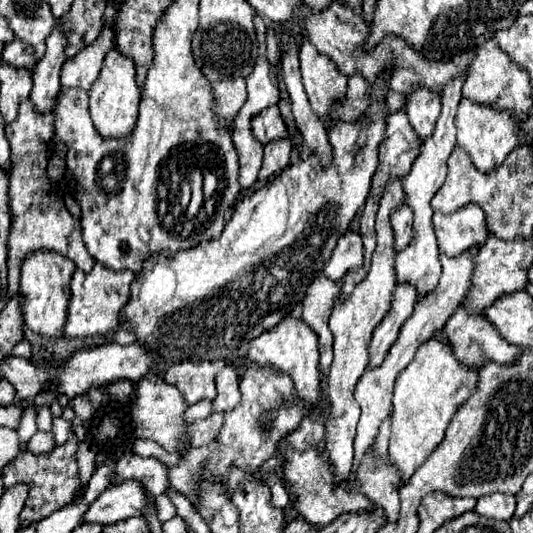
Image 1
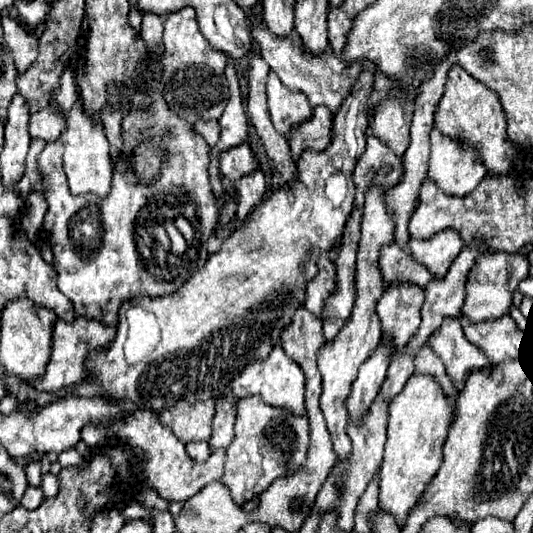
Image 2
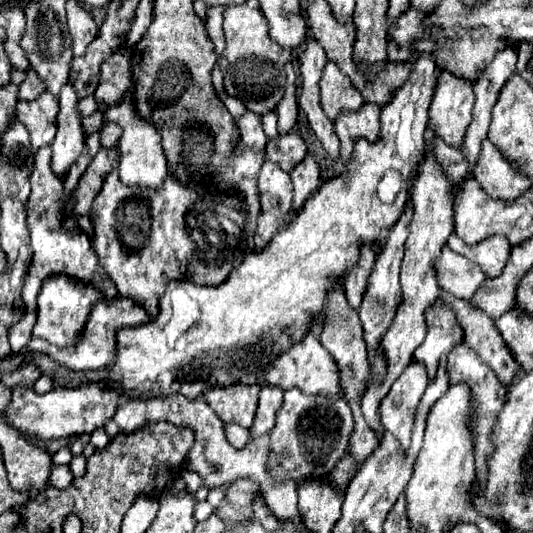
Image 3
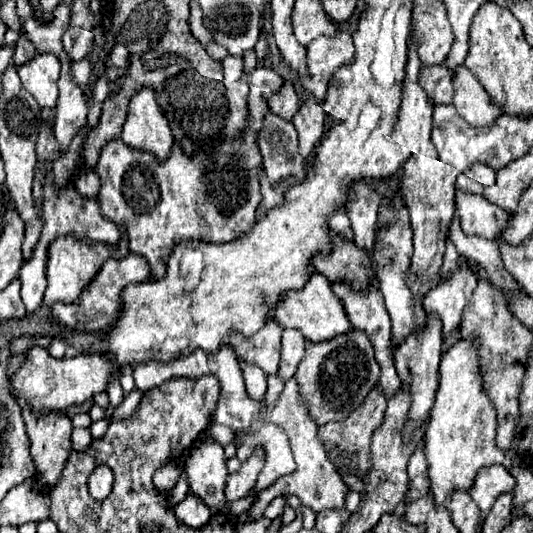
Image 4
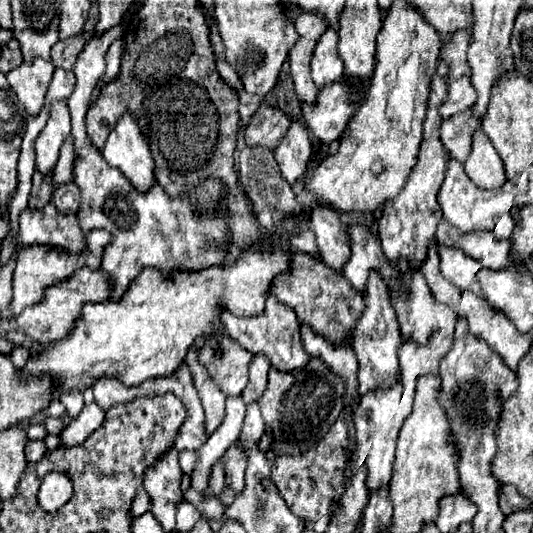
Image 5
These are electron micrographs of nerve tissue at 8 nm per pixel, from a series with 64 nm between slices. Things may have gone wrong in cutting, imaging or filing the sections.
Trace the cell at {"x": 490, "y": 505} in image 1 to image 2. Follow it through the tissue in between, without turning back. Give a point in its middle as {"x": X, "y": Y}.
{"x": 501, "y": 532}

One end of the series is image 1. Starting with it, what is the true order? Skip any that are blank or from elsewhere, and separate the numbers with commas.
1, 2, 3, 4, 5

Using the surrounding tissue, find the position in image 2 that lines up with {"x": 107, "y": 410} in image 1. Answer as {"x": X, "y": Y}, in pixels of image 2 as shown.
{"x": 103, "y": 461}

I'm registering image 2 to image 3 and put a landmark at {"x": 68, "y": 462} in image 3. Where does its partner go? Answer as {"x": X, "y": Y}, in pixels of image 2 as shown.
{"x": 32, "y": 482}

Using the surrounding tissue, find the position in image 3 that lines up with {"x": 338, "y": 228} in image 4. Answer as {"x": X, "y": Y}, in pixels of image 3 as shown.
{"x": 325, "y": 281}

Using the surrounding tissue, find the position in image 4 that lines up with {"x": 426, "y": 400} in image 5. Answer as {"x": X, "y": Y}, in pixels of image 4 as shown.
{"x": 450, "y": 376}

